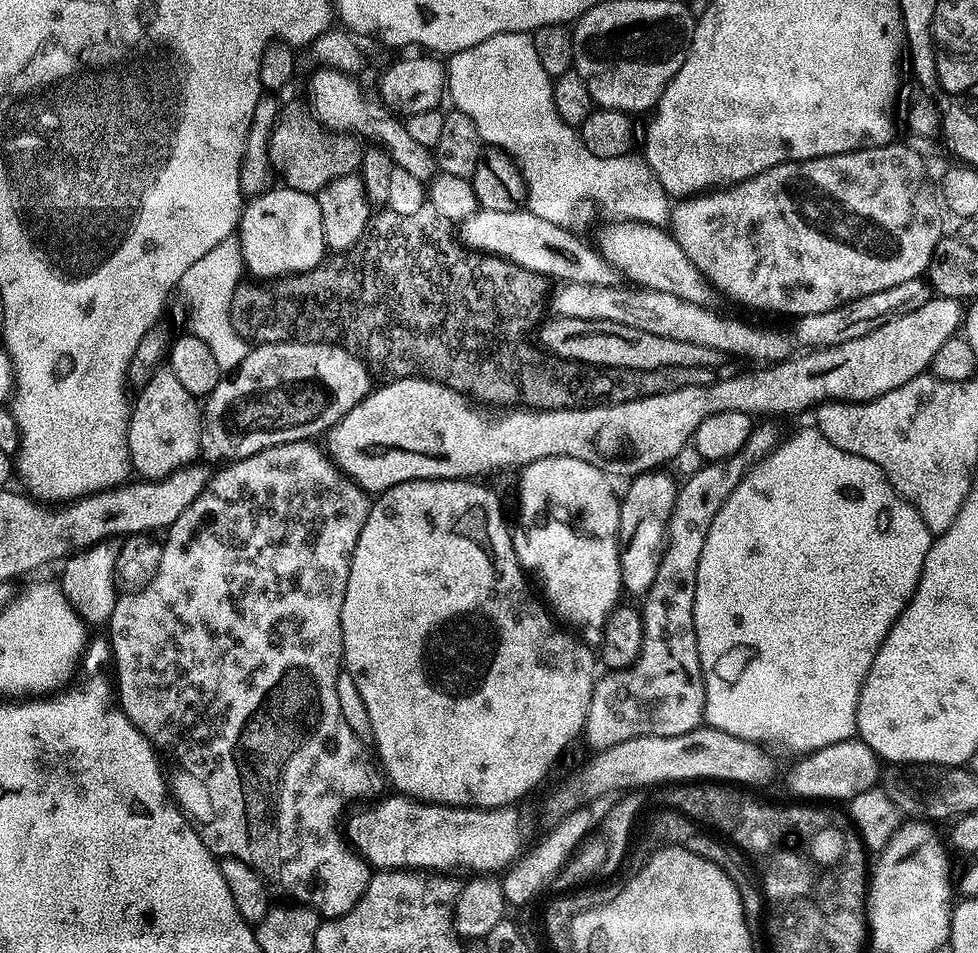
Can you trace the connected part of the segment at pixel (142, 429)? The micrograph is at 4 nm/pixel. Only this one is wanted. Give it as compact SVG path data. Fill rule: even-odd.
M161 366L152 373L150 382L135 393L128 414L128 459L133 473L145 480L160 480L169 472L193 463L199 449L202 408L197 397L182 387L172 369Z

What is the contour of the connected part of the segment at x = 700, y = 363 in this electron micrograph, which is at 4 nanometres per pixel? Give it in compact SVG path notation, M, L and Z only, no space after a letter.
M552 316L544 325L541 323L539 347L547 352L549 356L557 356L559 360L575 360L582 364L594 364L597 368L633 368L634 370L658 370L659 368L673 368L674 366L698 366L699 368L712 368L715 360L718 360L717 353L706 346L694 346L694 342L678 342L674 338L662 338L659 334L646 334L646 330L634 330L634 326L622 326L618 322L586 322L582 318L562 318Z

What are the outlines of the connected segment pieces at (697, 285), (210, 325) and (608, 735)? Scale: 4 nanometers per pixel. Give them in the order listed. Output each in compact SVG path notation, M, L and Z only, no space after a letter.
M635 221L618 222L614 226L605 234L598 250L623 277L628 279L629 276L633 285L686 298L686 302L694 302L694 306L712 308L715 305L717 288L702 274L702 270L698 270L698 266L694 266L694 262L690 262L690 258L686 258L686 250L678 246L671 231Z
M235 235L227 236L218 246L214 246L186 274L182 274L178 285L178 296L184 299L184 308L188 311L187 331L202 338L206 346L214 353L214 359L221 370L235 370L246 358L250 344L234 330L230 318L230 306L234 302L236 287L242 282L246 269L240 255L240 241Z
M757 423L738 454L719 462L705 463L700 466L704 468L679 485L658 578L654 578L654 586L642 597L644 638L640 657L629 668L605 671L592 691L583 733L588 734L590 743L597 744L597 749L603 750L639 736L681 736L701 727L704 675L694 630L698 558L702 558L706 534L710 534L718 510L722 510L730 494L743 482L748 469L770 456L781 443L780 432L772 424L775 423Z

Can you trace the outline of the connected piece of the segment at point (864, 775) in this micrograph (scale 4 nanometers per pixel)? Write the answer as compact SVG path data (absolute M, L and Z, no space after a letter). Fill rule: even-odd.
M859 738L819 748L817 752L801 755L797 760L800 761L788 772L788 788L796 795L793 797L804 802L850 802L858 794L877 787L878 784L878 758L870 746L866 746Z

